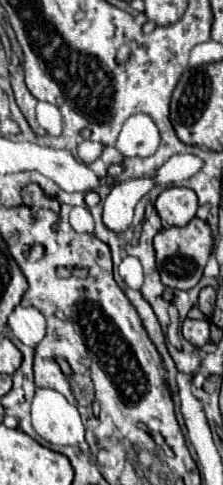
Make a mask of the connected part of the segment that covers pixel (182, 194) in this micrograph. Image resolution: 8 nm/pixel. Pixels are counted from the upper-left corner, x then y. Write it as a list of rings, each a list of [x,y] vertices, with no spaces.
[[[167,187],[155,201],[157,213],[165,225],[185,227],[197,211],[197,195],[187,187]]]

